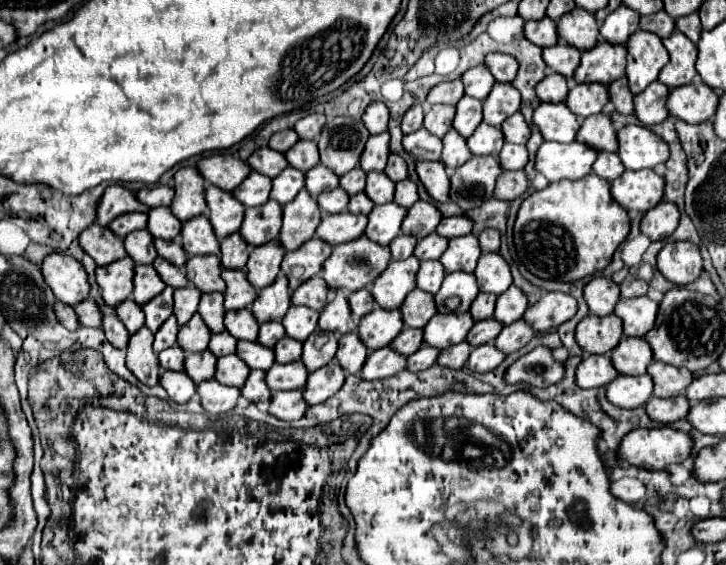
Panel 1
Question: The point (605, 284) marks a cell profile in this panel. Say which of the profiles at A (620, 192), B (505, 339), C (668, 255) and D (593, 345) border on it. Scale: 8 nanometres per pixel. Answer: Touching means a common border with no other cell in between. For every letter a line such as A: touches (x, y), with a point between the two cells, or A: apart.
A: apart
B: apart
C: apart
D: touches (602, 316)

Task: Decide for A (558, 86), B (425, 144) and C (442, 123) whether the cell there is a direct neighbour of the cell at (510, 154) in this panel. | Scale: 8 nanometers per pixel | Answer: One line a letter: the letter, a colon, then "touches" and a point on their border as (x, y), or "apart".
A: apart
B: apart
C: apart

